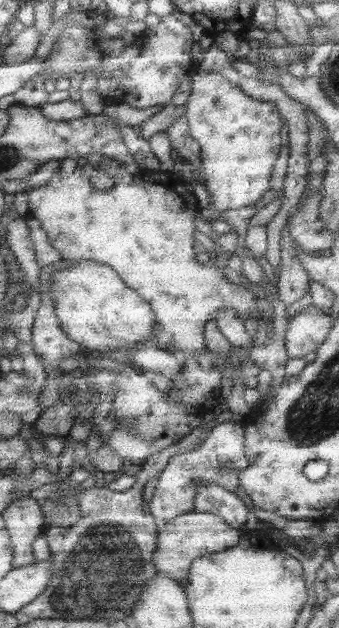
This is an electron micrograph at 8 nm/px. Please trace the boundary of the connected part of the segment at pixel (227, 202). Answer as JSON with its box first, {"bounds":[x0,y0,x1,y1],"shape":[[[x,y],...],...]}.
{"bounds":[185,69,283,224],"shape":[[[196,69],[191,95],[185,104],[185,117],[190,136],[200,148],[200,169],[198,170],[200,170],[200,183],[203,184],[204,199],[200,213],[204,220],[212,224],[219,220],[221,212],[254,206],[255,202],[258,202],[261,196],[270,190],[271,172],[282,147],[280,127],[283,122],[280,111],[271,102],[247,96],[219,73]]]}

